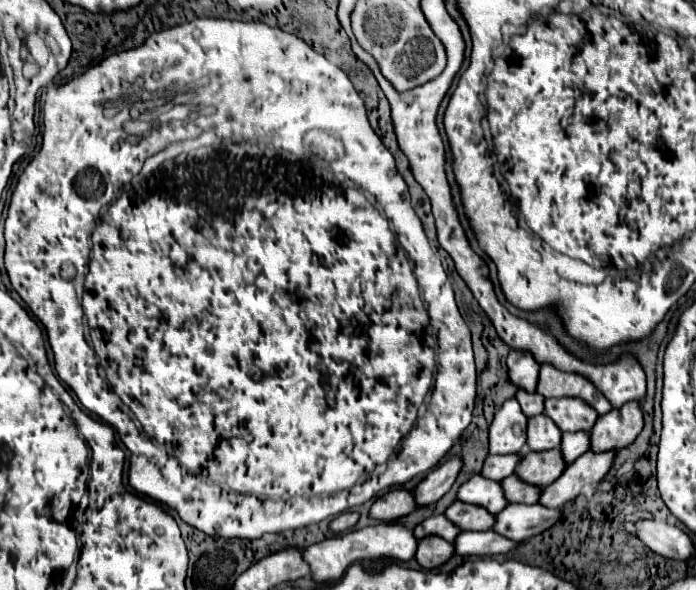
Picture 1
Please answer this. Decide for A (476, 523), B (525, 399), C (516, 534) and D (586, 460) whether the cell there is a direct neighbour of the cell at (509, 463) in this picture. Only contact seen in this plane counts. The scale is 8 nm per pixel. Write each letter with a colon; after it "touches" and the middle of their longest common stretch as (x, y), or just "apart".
A: apart
B: apart
C: apart
D: apart

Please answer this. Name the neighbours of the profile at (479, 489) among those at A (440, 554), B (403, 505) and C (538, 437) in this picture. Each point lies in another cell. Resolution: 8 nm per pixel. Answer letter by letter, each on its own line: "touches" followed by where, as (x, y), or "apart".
A: apart
B: apart
C: apart

